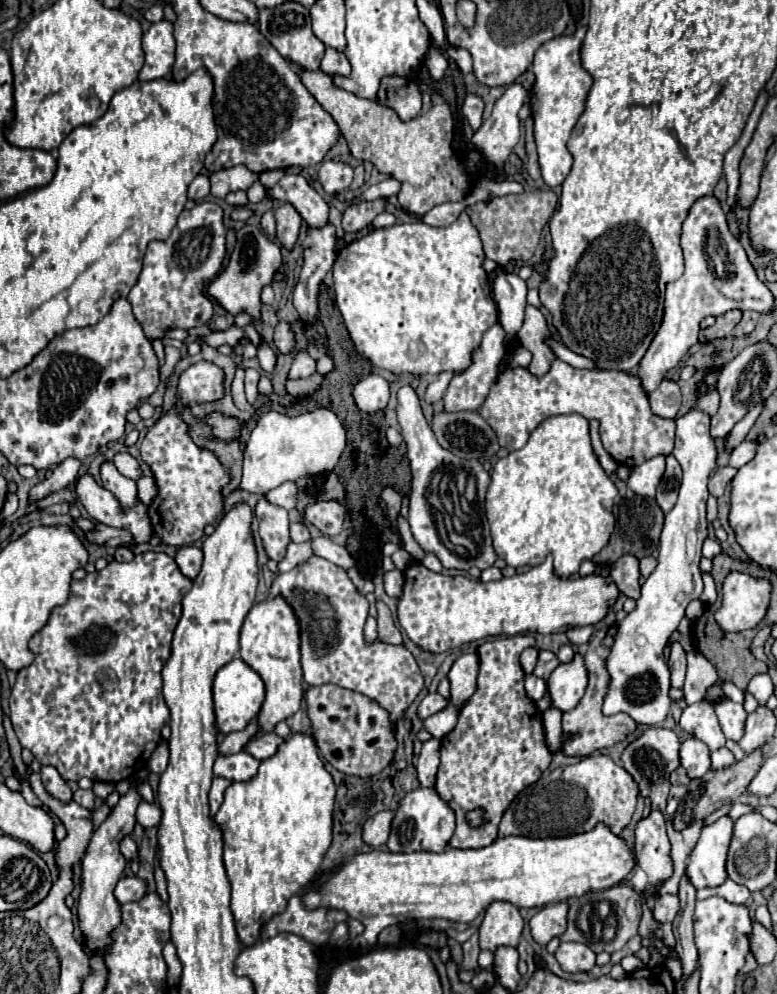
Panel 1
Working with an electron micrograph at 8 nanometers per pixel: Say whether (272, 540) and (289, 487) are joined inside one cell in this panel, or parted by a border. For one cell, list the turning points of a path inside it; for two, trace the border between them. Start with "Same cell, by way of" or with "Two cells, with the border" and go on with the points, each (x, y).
Two cells, with the border (266, 495), (267, 500), (269, 502), (272, 502), (277, 506), (282, 506), (283, 508), (286, 508), (288, 511), (292, 513)

